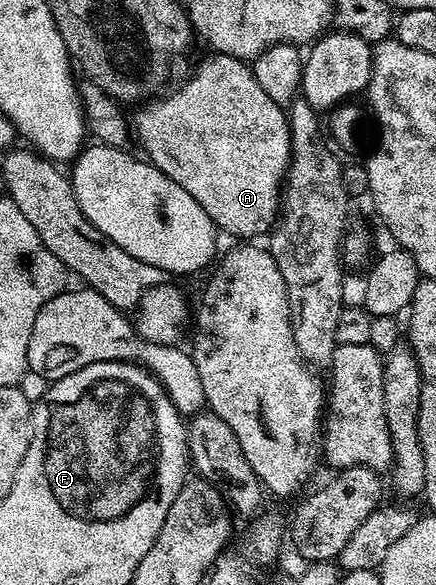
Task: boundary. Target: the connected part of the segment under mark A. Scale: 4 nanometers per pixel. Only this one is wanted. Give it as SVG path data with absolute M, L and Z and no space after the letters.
M211 52L209 56L195 67L194 74L179 89L172 90L170 94L167 92L157 99L147 100L141 107L135 108L138 110L135 111L134 117L132 116L132 133L136 141L142 144L143 151L141 150L141 152L148 158L150 164L154 165L164 175L168 175L176 185L184 187L186 194L196 203L200 203L203 214L209 217L217 228L219 225L224 232L231 233L234 237L242 237L238 239L258 239L254 237L260 236L261 233L263 235L269 234L273 230L280 216L280 198L284 193L286 170L290 168L290 122L288 113L283 106L282 109L278 106L281 104L275 98L270 97L268 91L264 91L264 87L260 87L253 68L247 62L223 53Z

